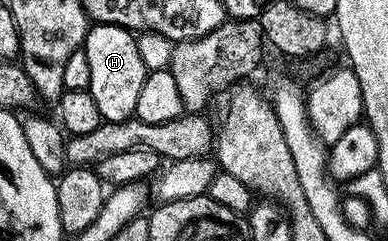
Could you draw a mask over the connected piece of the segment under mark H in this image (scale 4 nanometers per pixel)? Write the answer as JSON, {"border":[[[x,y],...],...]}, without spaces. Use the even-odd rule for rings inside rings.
{"border":[[[108,23],[95,25],[87,32],[85,50],[93,77],[90,93],[93,101],[97,101],[97,109],[101,109],[103,121],[127,123],[135,118],[137,101],[141,98],[141,89],[145,89],[149,74],[138,51],[136,36],[125,27],[114,27]]]}

